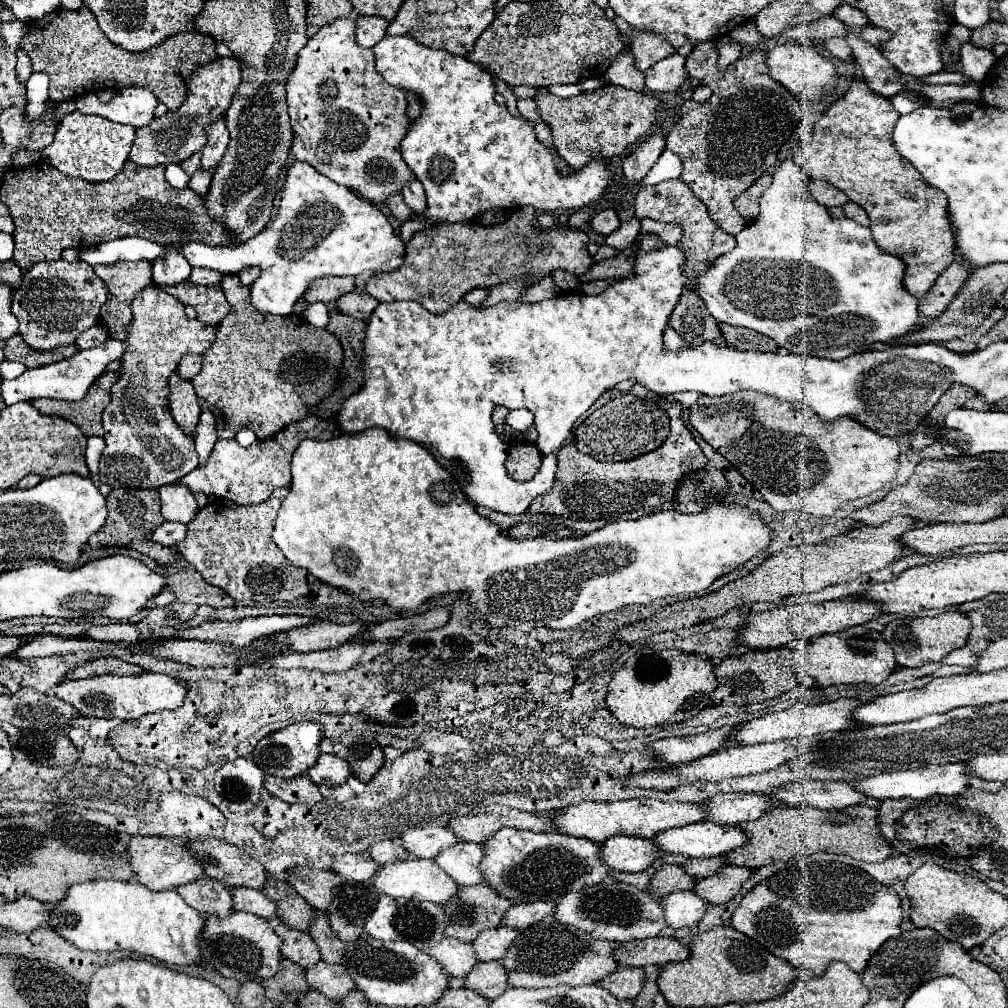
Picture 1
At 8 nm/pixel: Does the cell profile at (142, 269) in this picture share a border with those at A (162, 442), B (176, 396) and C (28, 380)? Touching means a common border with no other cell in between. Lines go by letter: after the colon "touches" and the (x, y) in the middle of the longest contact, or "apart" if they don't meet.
A: touches (132, 309)
B: apart
C: touches (116, 338)

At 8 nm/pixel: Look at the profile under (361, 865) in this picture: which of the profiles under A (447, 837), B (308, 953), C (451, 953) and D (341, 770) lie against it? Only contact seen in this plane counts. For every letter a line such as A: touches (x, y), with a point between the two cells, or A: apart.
A: apart
B: apart
C: apart
D: apart

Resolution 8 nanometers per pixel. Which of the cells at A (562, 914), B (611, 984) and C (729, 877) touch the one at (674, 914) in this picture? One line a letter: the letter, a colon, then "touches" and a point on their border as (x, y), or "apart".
A: touches (662, 912)
B: apart
C: touches (700, 896)

